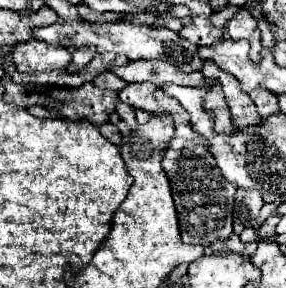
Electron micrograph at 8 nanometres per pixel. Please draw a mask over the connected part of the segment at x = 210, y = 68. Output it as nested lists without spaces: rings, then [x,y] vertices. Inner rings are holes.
[[[206,61],[202,71],[206,73],[206,77],[218,79],[218,83],[222,85],[226,101],[228,101],[228,107],[230,107],[230,113],[232,113],[232,119],[234,119],[234,125],[240,131],[244,131],[248,127],[254,127],[254,125],[262,125],[262,117],[258,115],[258,111],[256,111],[254,103],[250,101],[250,97],[242,91],[240,81],[236,81],[236,77],[232,77],[230,73],[224,73],[212,61]]]

